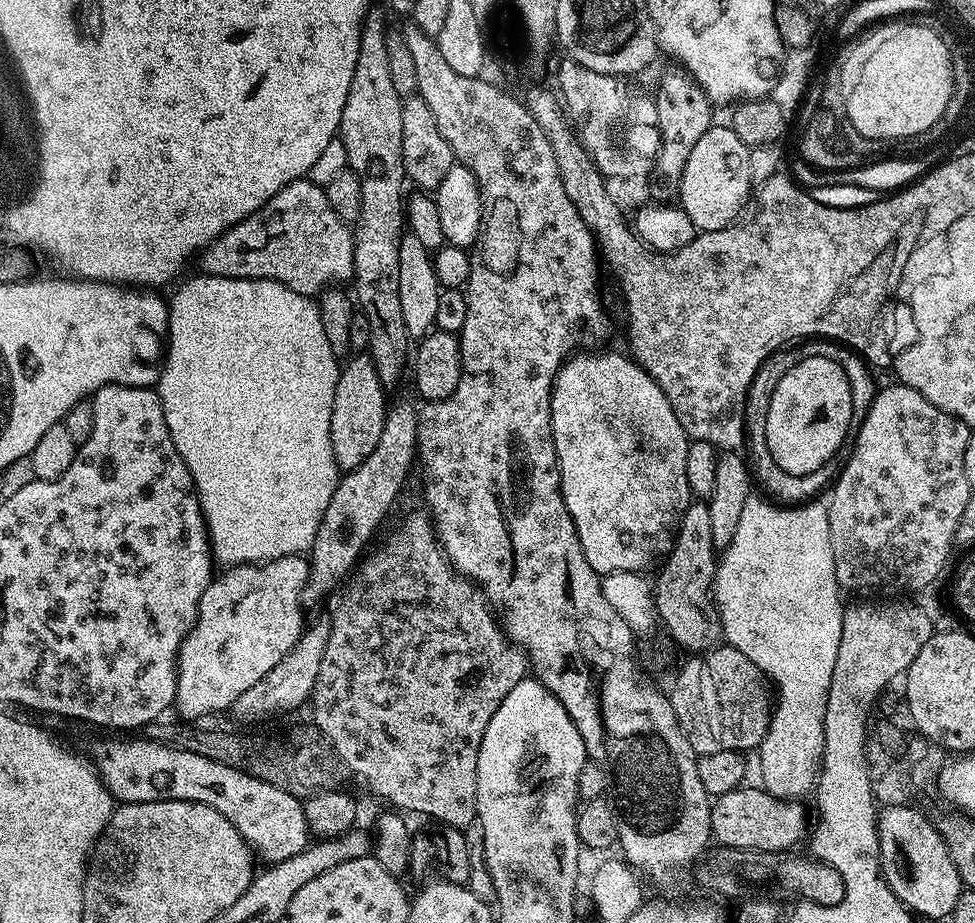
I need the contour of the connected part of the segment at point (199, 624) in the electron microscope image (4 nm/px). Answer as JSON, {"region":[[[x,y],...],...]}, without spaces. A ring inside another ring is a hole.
{"region":[[[303,555],[283,556],[277,560],[267,560],[264,564],[238,564],[229,567],[227,570],[215,577],[212,583],[208,585],[208,589],[202,594],[200,606],[198,609],[198,619],[192,625],[192,629],[188,631],[188,636],[182,642],[180,647],[180,656],[176,660],[176,701],[174,703],[175,711],[180,711],[181,717],[187,718],[189,721],[196,722],[199,716],[212,716],[215,712],[231,709],[232,704],[246,690],[250,690],[250,686],[254,686],[254,682],[258,682],[258,678],[266,678],[266,674],[270,674],[270,670],[274,670],[274,666],[278,666],[278,662],[282,662],[282,658],[286,658],[286,654],[295,644],[300,641],[300,634],[306,627],[306,616],[300,613],[300,599],[305,599],[306,589],[308,586],[308,565],[309,561]]]}

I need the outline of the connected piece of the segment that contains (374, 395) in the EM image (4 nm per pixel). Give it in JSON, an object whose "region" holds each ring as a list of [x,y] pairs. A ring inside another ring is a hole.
{"region":[[[356,355],[347,361],[348,365],[345,363],[340,369],[338,386],[334,390],[334,410],[330,414],[330,442],[336,466],[341,470],[356,468],[368,457],[370,450],[378,446],[378,438],[382,438],[384,429],[386,389],[371,356]]]}

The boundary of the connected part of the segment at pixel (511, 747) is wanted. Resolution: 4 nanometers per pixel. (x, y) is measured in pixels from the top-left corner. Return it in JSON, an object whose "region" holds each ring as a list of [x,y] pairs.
{"region":[[[525,678],[518,682],[518,686],[514,686],[510,697],[510,708],[512,704],[512,720],[503,720],[503,718],[497,718],[490,722],[490,726],[486,726],[486,734],[482,734],[482,746],[478,750],[478,766],[476,767],[476,819],[478,821],[478,828],[484,831],[484,836],[488,840],[570,840],[570,842],[576,840],[576,814],[578,811],[578,795],[579,788],[577,786],[577,780],[580,777],[580,773],[584,771],[584,765],[589,759],[588,751],[586,750],[584,743],[582,742],[582,736],[578,734],[578,726],[574,726],[574,722],[570,718],[570,714],[566,714],[566,710],[560,702],[544,686],[542,686],[539,680],[535,678]]]}

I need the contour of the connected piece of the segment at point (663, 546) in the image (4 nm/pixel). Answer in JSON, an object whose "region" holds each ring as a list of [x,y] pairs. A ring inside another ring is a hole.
{"region":[[[596,350],[591,354],[576,354],[565,360],[560,365],[560,372],[556,375],[555,382],[552,383],[552,442],[556,451],[556,465],[560,471],[560,493],[576,527],[582,554],[586,554],[586,562],[590,562],[592,569],[598,574],[611,572],[640,574],[645,571],[643,568],[650,567],[656,559],[659,561],[672,547],[672,541],[676,538],[676,530],[680,527],[680,518],[693,499],[692,491],[688,489],[686,482],[686,450],[690,438],[678,422],[664,391],[652,381],[635,360],[627,355],[619,356],[616,352],[600,351],[604,350]]]}

